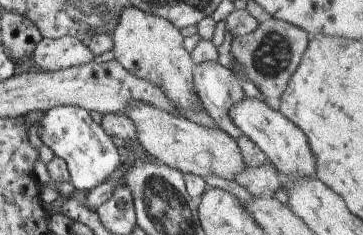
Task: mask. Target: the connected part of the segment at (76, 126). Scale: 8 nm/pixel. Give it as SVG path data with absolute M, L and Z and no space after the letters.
M54 106L39 119L37 134L42 145L47 146L67 168L68 183L76 190L87 192L103 184L119 166L116 147L90 114L78 106Z

